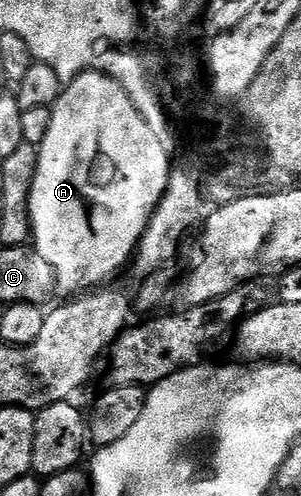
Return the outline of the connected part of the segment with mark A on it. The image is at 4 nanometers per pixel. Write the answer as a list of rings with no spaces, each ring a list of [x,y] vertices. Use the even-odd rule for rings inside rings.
[[[86,70],[81,75],[75,76],[63,88],[63,94],[51,108],[51,120],[49,121],[49,133],[45,133],[45,141],[38,144],[39,164],[37,173],[33,181],[31,190],[31,200],[29,209],[31,210],[31,233],[33,236],[33,246],[37,253],[45,259],[51,266],[54,286],[63,297],[75,297],[80,293],[90,292],[92,289],[99,289],[104,286],[123,266],[132,262],[136,254],[141,237],[145,229],[151,224],[151,218],[154,217],[155,211],[159,208],[159,203],[163,200],[163,195],[167,192],[167,183],[171,180],[173,164],[169,156],[169,149],[157,141],[153,129],[145,125],[145,117],[133,105],[133,101],[127,95],[126,89],[111,78],[110,75],[103,74],[102,71]]]

